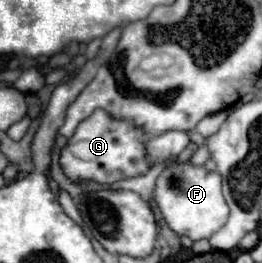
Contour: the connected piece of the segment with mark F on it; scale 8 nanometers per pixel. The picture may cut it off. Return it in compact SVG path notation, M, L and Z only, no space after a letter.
M171 160L159 174L153 200L161 210L167 226L193 242L209 240L229 218L229 206L221 192L223 178L219 172L209 172L205 166L193 166L191 162Z

